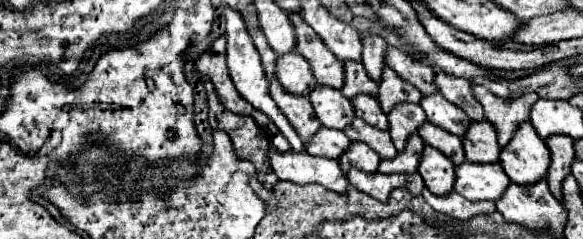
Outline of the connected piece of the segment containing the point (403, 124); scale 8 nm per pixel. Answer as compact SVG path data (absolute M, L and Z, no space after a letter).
M402 102L392 108L392 112L388 114L388 122L390 122L392 142L394 142L396 150L402 152L406 148L410 134L418 132L418 128L426 122L426 114L418 104Z

